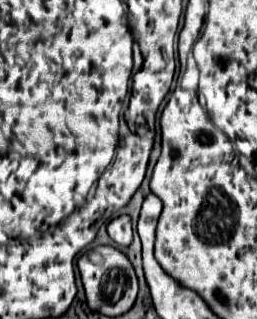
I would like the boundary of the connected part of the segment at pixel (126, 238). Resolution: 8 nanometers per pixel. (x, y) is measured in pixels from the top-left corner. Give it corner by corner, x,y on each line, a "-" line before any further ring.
120,215
108,223
108,235
114,239
120,247
128,247
132,243
132,225
128,215

